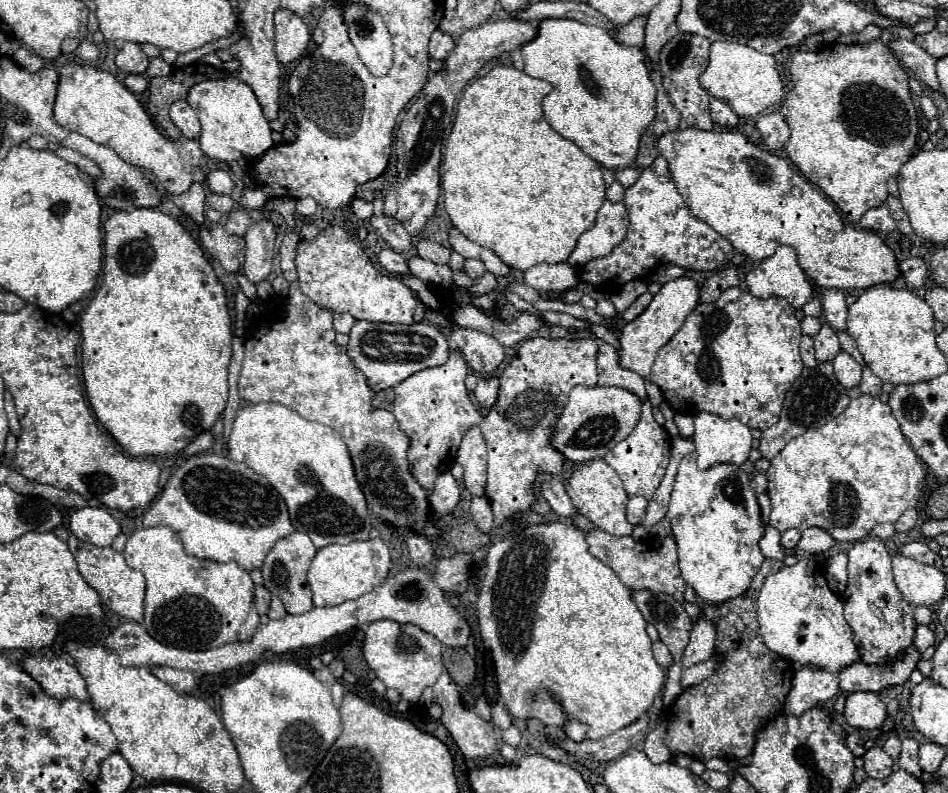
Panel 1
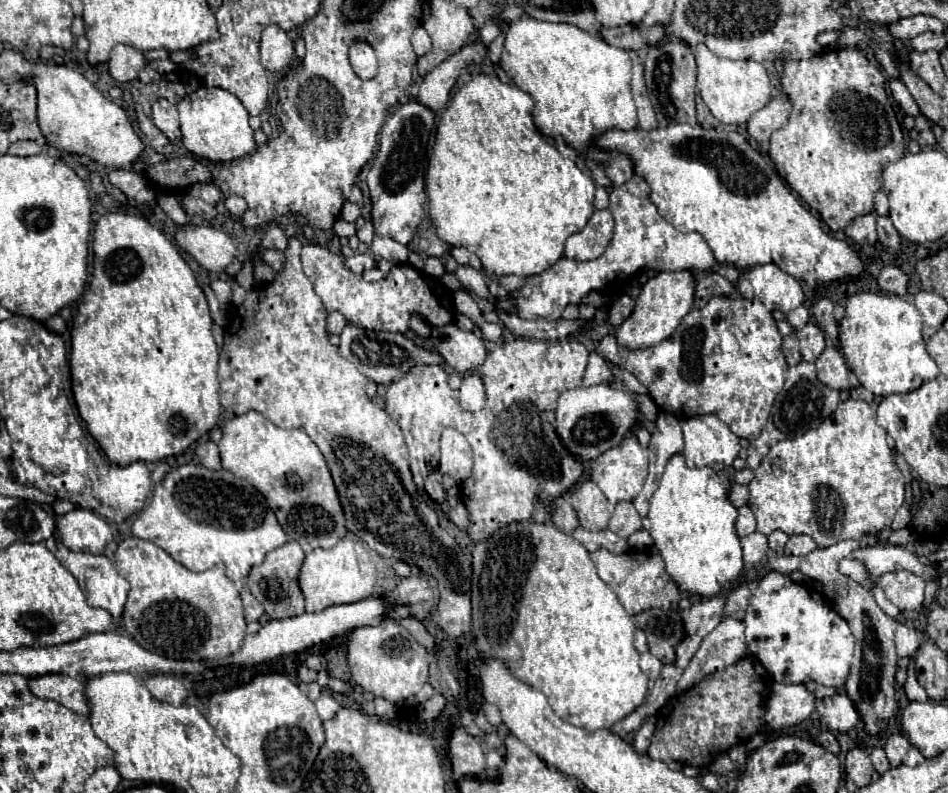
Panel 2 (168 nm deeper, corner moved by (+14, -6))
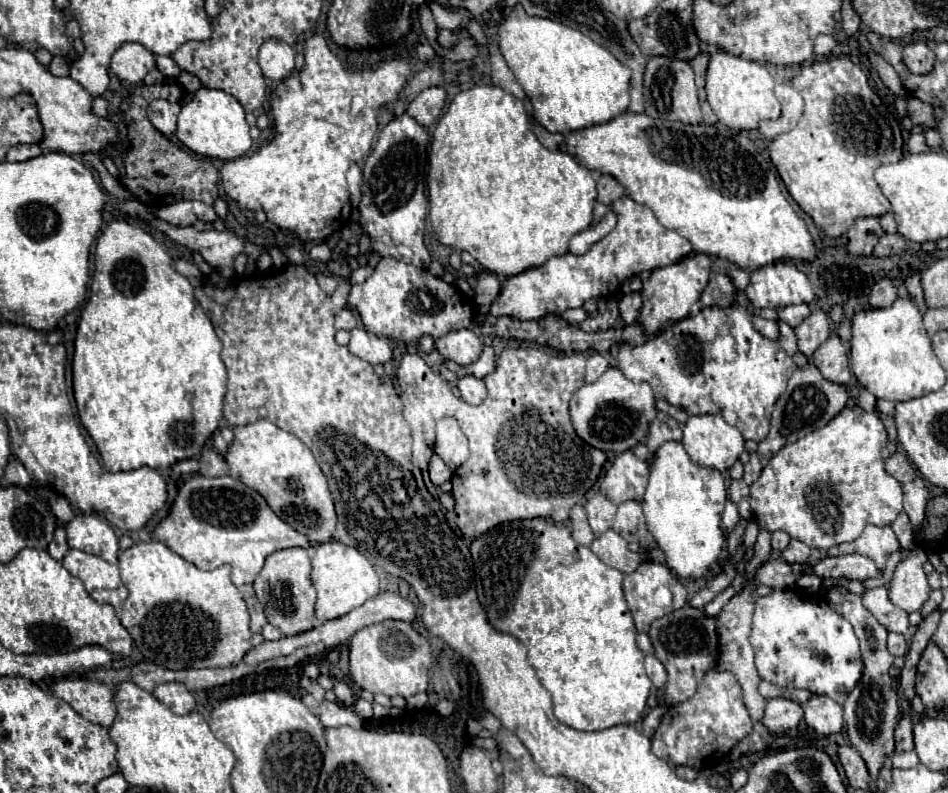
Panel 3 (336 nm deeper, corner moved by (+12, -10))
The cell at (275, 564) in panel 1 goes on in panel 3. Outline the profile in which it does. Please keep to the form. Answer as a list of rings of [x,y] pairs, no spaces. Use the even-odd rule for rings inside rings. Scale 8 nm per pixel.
[[[292,547],[292,549],[282,549],[272,553],[264,569],[254,581],[254,591],[258,601],[262,603],[268,621],[280,629],[284,635],[298,635],[314,627],[314,603],[316,603],[316,591],[310,581],[310,555],[308,549],[302,547]]]

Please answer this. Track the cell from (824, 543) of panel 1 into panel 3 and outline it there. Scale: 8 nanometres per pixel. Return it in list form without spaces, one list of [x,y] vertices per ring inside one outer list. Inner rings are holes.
[[[792,539],[790,545],[782,551],[782,557],[788,561],[788,563],[804,563],[808,561],[810,557],[810,547],[798,539]]]

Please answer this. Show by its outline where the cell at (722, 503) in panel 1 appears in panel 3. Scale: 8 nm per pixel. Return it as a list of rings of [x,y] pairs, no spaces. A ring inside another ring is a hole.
[[[668,441],[656,451],[656,457],[650,467],[650,481],[648,481],[644,499],[642,499],[642,509],[646,515],[648,531],[654,535],[658,547],[666,555],[666,565],[678,577],[704,579],[718,565],[718,561],[722,561],[724,549],[726,549],[726,539],[728,539],[728,531],[722,529],[722,511],[724,511],[724,503],[728,499],[726,490],[722,473],[716,469],[694,465],[682,443]]]

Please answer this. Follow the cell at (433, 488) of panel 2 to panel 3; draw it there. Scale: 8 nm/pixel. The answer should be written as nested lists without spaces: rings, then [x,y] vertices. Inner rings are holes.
[[[434,455],[432,461],[430,461],[430,481],[432,481],[436,487],[440,487],[444,481],[450,479],[450,475],[452,475],[452,471],[444,465],[444,461],[442,461],[438,455]]]

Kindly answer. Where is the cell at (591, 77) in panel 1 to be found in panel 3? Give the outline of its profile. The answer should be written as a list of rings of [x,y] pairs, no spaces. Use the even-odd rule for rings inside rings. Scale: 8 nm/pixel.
[[[516,5],[510,13],[510,17],[500,25],[498,33],[498,45],[500,51],[512,69],[516,81],[522,85],[524,93],[530,97],[534,107],[534,119],[548,129],[550,133],[562,133],[568,135],[570,131],[586,129],[592,125],[608,123],[614,117],[628,111],[628,83],[632,77],[632,71],[622,65],[608,49],[594,43],[590,37],[582,35],[576,29],[570,29],[562,23],[542,19],[542,17],[528,17],[520,5]]]

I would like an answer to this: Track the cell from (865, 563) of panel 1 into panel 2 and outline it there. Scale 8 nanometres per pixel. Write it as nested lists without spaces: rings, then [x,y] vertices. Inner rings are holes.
[[[842,559],[840,561],[840,573],[846,575],[846,577],[852,577],[854,581],[858,581],[862,587],[870,589],[872,587],[872,581],[870,581],[870,575],[866,575],[866,569],[862,567],[862,563],[858,563],[856,559]]]

